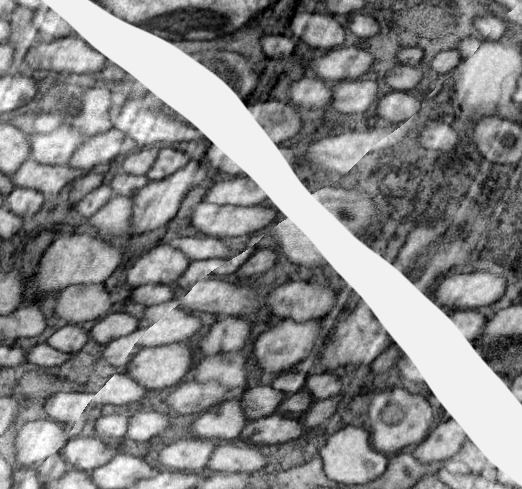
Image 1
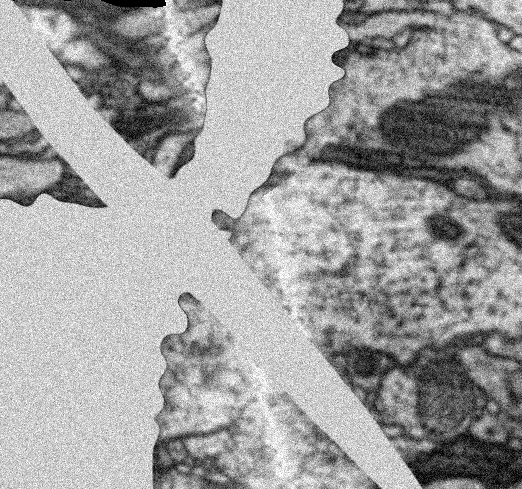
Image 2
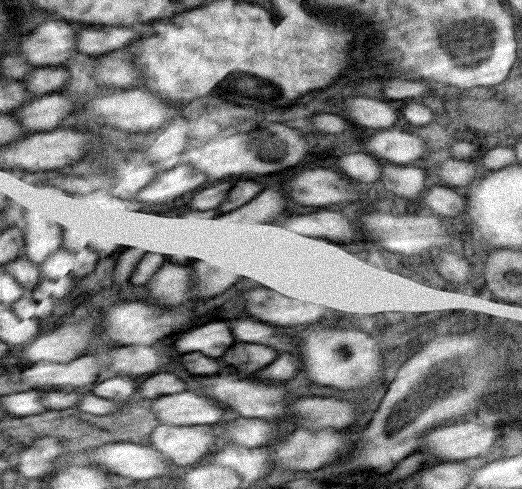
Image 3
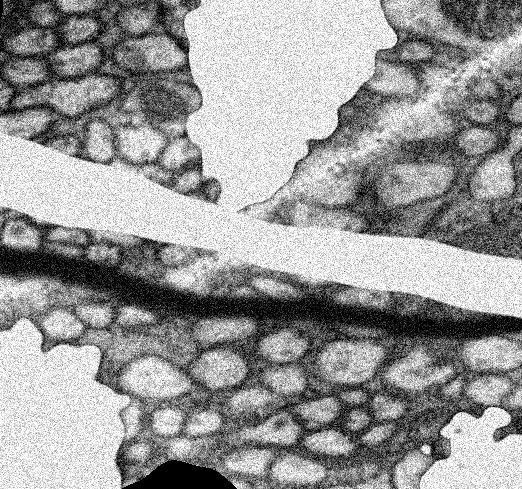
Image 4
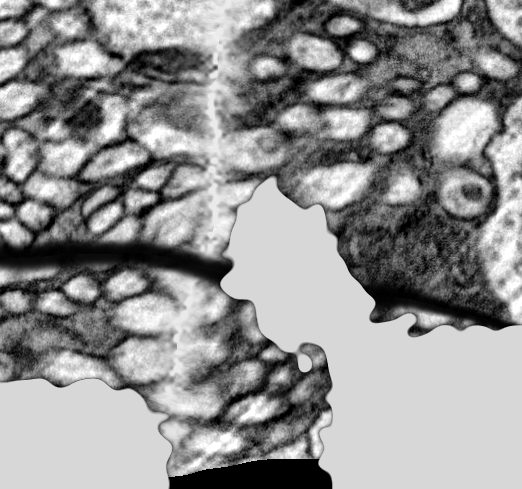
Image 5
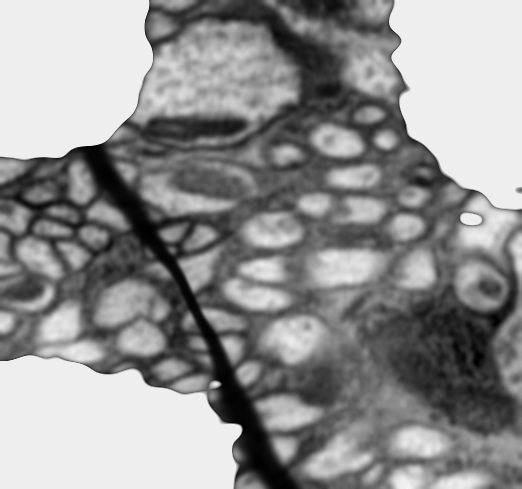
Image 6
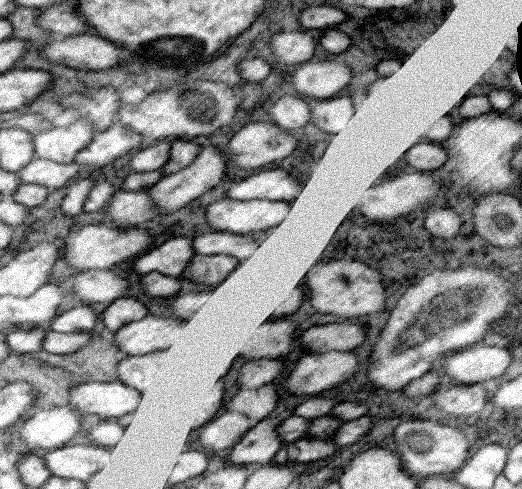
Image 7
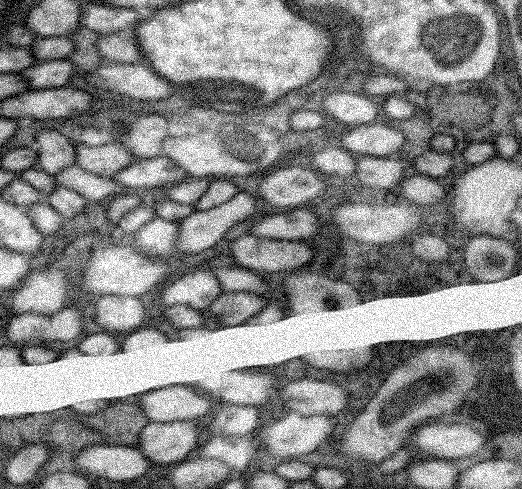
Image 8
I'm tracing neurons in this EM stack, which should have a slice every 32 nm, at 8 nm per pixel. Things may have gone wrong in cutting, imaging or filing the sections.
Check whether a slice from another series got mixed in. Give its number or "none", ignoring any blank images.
2

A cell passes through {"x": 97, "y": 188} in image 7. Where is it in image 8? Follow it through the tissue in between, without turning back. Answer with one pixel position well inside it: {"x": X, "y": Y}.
{"x": 141, "y": 216}

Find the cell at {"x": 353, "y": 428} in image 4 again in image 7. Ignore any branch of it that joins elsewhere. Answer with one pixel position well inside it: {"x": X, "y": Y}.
{"x": 323, "y": 428}

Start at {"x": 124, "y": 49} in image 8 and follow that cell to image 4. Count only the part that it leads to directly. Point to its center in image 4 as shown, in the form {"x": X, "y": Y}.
{"x": 136, "y": 20}

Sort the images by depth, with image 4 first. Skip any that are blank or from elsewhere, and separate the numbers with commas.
4, 6, 5, 1, 8, 3, 7

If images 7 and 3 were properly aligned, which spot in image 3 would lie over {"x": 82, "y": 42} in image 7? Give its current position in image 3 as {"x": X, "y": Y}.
{"x": 139, "y": 97}

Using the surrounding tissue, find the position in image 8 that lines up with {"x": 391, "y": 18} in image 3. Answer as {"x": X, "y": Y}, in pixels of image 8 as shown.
{"x": 378, "y": 14}

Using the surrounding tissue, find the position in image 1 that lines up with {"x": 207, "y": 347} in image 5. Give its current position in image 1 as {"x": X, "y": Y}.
{"x": 221, "y": 373}

